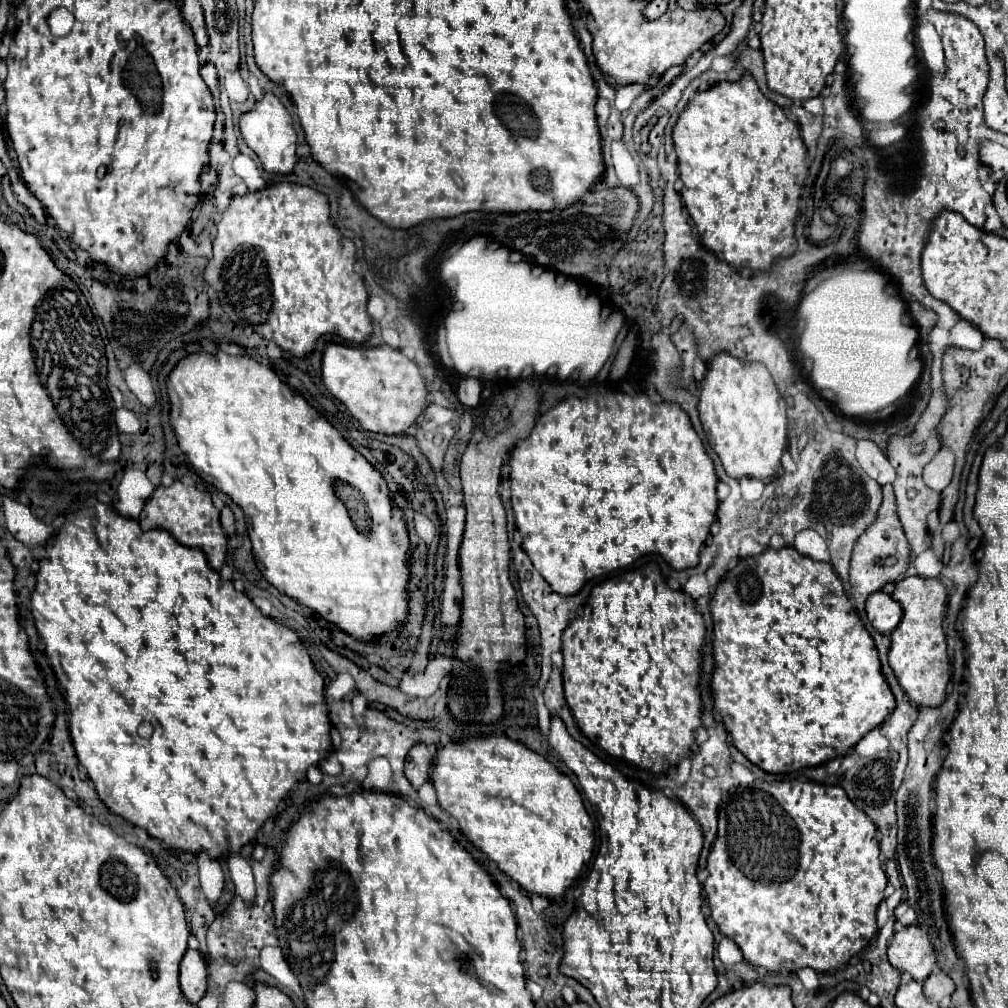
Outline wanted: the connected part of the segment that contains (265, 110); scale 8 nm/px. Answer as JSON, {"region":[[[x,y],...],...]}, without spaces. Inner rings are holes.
{"region":[[[266,93],[262,101],[256,101],[254,109],[240,119],[240,131],[246,141],[246,145],[260,157],[260,163],[264,171],[268,173],[280,173],[290,175],[296,165],[296,131],[290,113],[284,109],[284,105],[272,95]]]}

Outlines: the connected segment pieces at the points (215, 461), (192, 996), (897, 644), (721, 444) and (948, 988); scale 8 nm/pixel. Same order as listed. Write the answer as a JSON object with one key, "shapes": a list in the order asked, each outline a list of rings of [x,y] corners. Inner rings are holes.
{"shapes":[[[[200,351],[196,355],[188,355],[184,361],[180,361],[176,365],[176,369],[170,373],[166,385],[168,385],[168,395],[170,395],[170,401],[172,401],[170,423],[176,431],[180,451],[188,457],[188,461],[190,461],[190,465],[192,465],[192,469],[198,477],[202,477],[206,483],[214,485],[218,491],[226,493],[236,505],[240,505],[244,509],[246,527],[248,527],[248,535],[250,535],[250,541],[252,541],[252,553],[254,553],[254,559],[256,559],[262,575],[266,577],[266,581],[270,581],[280,593],[284,593],[292,599],[296,599],[298,603],[310,607],[312,611],[316,611],[326,621],[334,623],[338,629],[352,635],[354,639],[372,641],[372,639],[388,635],[388,633],[398,633],[398,629],[402,629],[402,625],[408,621],[410,539],[408,539],[408,525],[406,525],[404,513],[394,505],[394,501],[390,497],[390,489],[388,489],[384,477],[356,449],[352,449],[346,443],[346,439],[314,407],[310,407],[306,403],[306,399],[302,395],[294,393],[286,383],[282,383],[278,379],[278,375],[272,369],[268,369],[266,365],[254,361],[252,357],[232,357],[232,355],[224,355],[222,351],[218,351],[216,355],[208,355],[208,353]],[[336,481],[354,485],[364,495],[364,499],[368,503],[368,509],[370,509],[370,515],[372,515],[372,531],[360,533],[354,527],[344,503],[334,493],[334,483]]],[[[188,949],[180,963],[180,987],[190,1003],[198,1003],[206,993],[208,969],[198,949]]],[[[904,577],[896,583],[896,591],[892,593],[894,601],[902,605],[904,617],[892,631],[888,659],[902,689],[908,693],[910,701],[920,707],[936,707],[946,699],[946,685],[950,681],[950,655],[942,627],[946,595],[948,591],[940,579],[926,577]]],[[[718,353],[706,371],[706,377],[700,385],[700,399],[698,399],[698,411],[704,433],[710,437],[712,449],[720,457],[724,471],[732,479],[742,477],[754,477],[768,481],[780,473],[780,459],[782,453],[788,447],[788,419],[786,419],[786,401],[778,393],[770,373],[760,363],[748,363],[742,365],[736,357],[728,353]]],[[[932,971],[924,981],[924,995],[932,1003],[940,1003],[954,993],[956,985],[944,971]]]]}

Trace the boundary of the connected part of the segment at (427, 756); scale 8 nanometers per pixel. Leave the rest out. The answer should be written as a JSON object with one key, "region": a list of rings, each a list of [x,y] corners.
{"region":[[[416,745],[410,751],[410,757],[406,761],[406,777],[410,779],[410,783],[414,785],[414,789],[418,791],[426,781],[430,781],[430,767],[434,763],[434,747],[426,747],[426,745]]]}

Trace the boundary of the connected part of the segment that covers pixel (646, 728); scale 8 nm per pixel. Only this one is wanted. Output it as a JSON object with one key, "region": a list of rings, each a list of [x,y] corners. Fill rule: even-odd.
{"region":[[[648,563],[644,567],[638,569],[628,569],[608,581],[604,581],[602,585],[592,589],[590,601],[582,613],[582,617],[574,619],[564,635],[562,635],[562,655],[564,655],[564,669],[562,669],[562,677],[564,677],[564,695],[566,695],[566,703],[580,727],[580,731],[592,741],[596,743],[600,749],[604,749],[608,755],[624,759],[640,769],[652,771],[652,775],[666,775],[670,771],[670,767],[676,767],[680,763],[682,757],[690,755],[694,745],[696,745],[696,729],[702,727],[702,699],[698,693],[698,683],[700,683],[700,653],[702,653],[702,643],[704,643],[704,619],[702,615],[696,611],[694,601],[684,593],[684,591],[672,591],[662,575],[656,563]]]}

